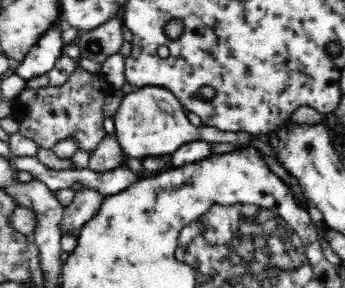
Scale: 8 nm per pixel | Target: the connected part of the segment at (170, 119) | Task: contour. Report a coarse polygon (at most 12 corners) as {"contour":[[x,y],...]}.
{"contour":[[164,88],[126,94],[115,122],[129,158],[169,156],[194,141],[250,147],[269,137],[195,127]]}

